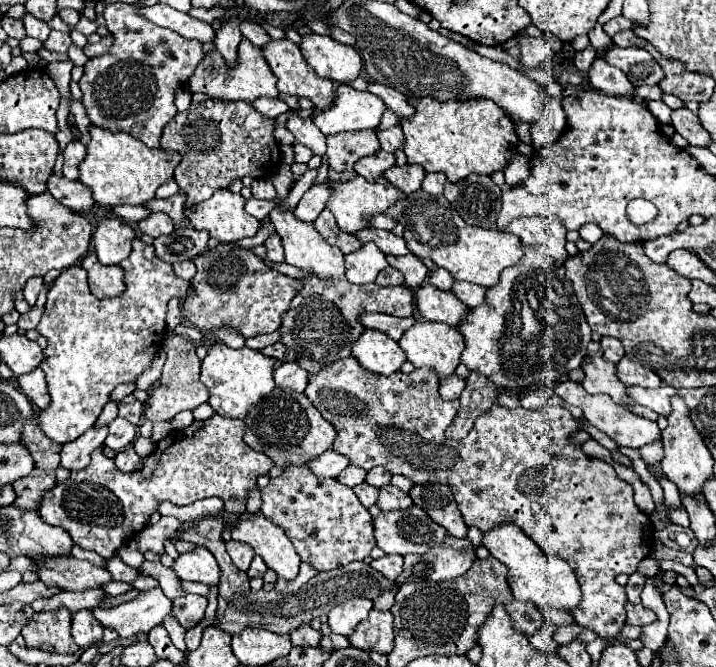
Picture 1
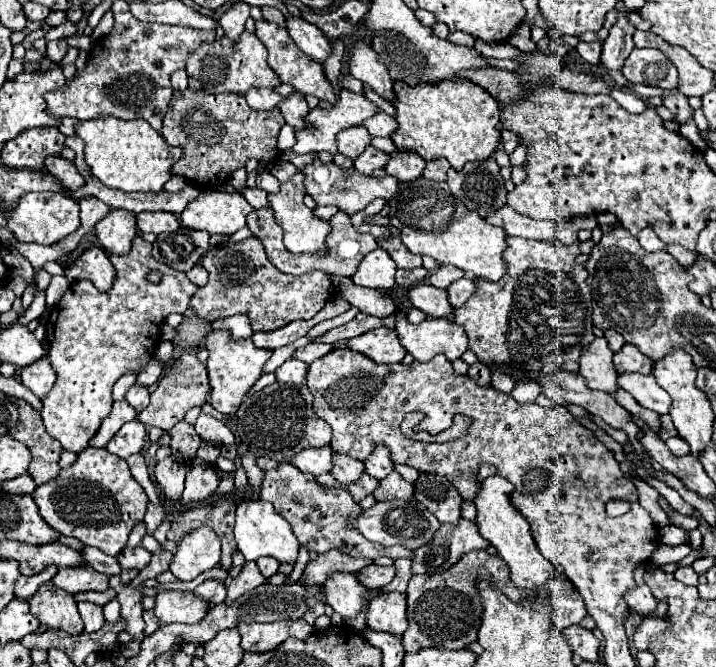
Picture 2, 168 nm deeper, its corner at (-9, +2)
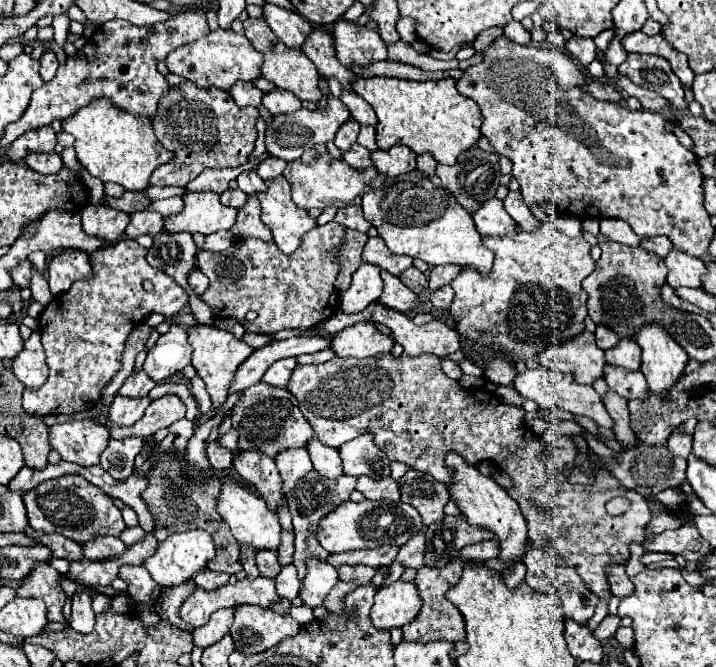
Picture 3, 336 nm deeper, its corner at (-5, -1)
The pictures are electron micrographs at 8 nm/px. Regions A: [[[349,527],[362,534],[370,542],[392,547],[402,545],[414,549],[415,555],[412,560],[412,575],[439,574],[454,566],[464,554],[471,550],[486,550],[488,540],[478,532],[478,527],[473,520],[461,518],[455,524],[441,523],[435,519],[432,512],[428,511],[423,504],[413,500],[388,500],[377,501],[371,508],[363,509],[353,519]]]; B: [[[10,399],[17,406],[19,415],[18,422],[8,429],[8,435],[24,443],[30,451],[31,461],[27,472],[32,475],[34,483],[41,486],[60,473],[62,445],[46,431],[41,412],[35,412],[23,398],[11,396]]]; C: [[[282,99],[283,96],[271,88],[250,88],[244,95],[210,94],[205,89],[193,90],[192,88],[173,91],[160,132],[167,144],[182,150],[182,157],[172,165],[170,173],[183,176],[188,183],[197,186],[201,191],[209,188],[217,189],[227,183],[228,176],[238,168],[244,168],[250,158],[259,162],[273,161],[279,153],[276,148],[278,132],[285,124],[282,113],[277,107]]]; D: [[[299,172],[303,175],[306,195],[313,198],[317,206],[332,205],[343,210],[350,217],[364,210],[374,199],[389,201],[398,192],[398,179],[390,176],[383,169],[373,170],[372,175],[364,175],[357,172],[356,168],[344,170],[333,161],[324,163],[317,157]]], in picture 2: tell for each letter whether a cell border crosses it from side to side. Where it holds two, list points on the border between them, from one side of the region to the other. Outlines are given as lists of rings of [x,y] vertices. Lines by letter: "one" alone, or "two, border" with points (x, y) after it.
A: two, border (441, 523), (432, 537), (415, 551)
B: one
C: two, border (244, 95), (245, 101), (255, 109), (276, 107)
D: one

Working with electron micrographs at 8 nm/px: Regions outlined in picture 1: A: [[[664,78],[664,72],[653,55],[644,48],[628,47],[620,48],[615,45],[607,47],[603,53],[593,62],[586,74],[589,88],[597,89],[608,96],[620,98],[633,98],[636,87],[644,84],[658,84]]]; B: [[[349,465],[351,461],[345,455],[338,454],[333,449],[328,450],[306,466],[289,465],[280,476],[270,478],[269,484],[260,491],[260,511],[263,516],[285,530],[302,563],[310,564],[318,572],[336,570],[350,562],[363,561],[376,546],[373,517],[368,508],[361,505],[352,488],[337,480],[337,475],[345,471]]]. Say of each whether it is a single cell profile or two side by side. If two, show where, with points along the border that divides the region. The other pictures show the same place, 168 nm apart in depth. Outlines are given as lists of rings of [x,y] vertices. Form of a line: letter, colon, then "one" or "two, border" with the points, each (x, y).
A: two, border (600, 54), (611, 65), (620, 69), (635, 87)
B: two, border (305, 466), (319, 476), (336, 478)

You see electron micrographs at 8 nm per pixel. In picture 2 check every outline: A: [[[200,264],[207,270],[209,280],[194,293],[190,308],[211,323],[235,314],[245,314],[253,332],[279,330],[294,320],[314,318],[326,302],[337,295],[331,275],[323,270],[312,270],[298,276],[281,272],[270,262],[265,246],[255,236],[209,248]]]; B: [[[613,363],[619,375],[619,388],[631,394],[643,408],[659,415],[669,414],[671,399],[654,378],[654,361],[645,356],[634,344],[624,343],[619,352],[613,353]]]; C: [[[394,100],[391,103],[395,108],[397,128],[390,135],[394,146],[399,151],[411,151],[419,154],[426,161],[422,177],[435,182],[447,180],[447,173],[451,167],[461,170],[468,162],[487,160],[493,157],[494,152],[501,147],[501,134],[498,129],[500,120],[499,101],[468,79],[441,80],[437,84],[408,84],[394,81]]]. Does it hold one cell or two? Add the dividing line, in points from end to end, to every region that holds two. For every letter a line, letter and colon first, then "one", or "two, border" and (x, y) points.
A: one
B: two, border (651, 373), (622, 372), (618, 374)
C: two, border (427, 161), (435, 157), (443, 157), (451, 166)

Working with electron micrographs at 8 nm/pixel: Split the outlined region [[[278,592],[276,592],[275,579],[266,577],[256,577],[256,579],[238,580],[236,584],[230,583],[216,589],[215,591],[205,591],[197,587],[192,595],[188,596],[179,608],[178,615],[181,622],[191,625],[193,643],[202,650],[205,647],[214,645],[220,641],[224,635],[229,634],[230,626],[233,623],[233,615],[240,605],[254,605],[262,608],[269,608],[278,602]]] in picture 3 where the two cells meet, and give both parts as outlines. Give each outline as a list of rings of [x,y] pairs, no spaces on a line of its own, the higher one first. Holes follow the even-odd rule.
[[[256,577],[256,579],[238,580],[236,584],[230,583],[216,589],[215,591],[205,591],[201,587],[197,587],[192,595],[188,596],[179,608],[178,615],[181,622],[191,625],[193,629],[203,627],[210,619],[211,615],[223,608],[229,608],[240,605],[254,605],[262,608],[269,608],[275,602],[278,602],[278,592],[276,592],[275,579],[266,577]]]
[[[238,606],[218,610],[211,615],[203,627],[193,629],[191,634],[194,645],[204,650],[205,647],[214,645],[214,643],[220,641],[224,635],[229,634],[236,609],[238,609]]]

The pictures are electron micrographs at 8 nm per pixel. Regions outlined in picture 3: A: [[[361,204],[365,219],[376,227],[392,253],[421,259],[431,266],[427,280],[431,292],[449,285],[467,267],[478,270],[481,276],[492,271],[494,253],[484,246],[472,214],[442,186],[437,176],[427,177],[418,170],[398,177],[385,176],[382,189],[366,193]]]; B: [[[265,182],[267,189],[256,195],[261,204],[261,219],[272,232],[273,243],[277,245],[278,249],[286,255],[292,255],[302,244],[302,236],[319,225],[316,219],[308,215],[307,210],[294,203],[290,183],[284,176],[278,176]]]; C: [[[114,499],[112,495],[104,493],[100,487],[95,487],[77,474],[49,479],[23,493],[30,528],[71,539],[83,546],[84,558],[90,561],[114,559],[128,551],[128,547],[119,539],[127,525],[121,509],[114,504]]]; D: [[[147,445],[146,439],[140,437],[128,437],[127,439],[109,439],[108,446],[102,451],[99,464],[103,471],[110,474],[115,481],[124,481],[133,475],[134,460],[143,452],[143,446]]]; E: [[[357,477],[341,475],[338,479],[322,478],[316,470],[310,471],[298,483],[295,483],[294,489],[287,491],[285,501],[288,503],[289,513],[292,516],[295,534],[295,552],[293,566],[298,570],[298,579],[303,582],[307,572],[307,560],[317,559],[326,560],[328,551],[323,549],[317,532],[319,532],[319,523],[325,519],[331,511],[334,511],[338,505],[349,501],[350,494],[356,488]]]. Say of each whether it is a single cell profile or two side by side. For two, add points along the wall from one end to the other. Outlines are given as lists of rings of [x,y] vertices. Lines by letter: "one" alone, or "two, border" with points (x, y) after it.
A: two, border (431, 267), (450, 263), (457, 264), (463, 269)
B: one
C: two, border (118, 537), (98, 535), (92, 540), (87, 541), (83, 546)
D: one
E: one

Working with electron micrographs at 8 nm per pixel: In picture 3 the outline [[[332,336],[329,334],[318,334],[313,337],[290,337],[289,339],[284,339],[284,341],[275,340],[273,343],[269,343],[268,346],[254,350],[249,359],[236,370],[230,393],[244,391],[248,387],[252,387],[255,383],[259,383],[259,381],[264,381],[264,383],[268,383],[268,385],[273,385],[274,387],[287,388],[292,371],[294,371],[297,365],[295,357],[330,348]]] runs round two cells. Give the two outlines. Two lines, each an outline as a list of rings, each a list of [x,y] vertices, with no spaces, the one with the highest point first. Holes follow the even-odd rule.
[[[318,334],[313,337],[290,337],[281,341],[273,341],[268,346],[254,350],[249,359],[236,370],[230,393],[244,391],[262,380],[262,376],[272,363],[283,358],[297,357],[330,348],[333,335]]]
[[[294,357],[280,359],[268,367],[261,381],[274,387],[287,388],[287,383],[296,365],[297,361]]]

